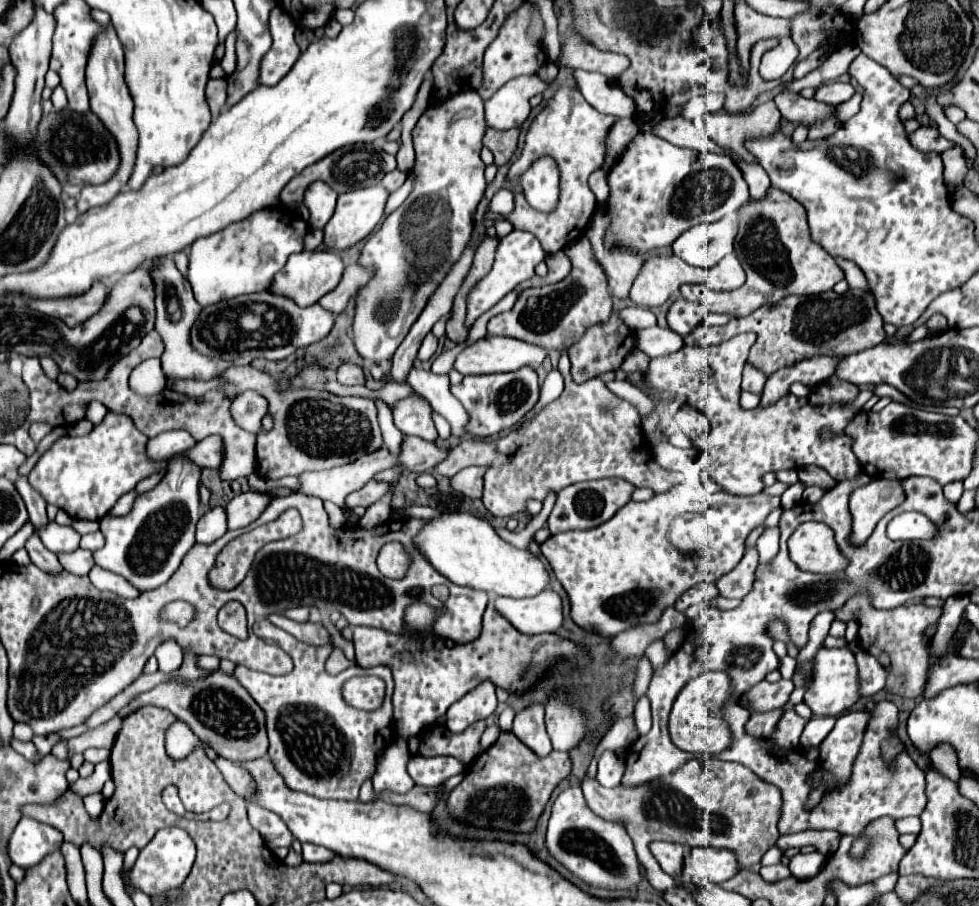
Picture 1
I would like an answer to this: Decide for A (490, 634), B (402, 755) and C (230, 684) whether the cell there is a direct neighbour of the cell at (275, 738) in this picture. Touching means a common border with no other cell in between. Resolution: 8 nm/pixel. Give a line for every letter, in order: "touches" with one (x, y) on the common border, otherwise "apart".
A: touches (393, 688)
B: touches (381, 756)
C: touches (260, 708)

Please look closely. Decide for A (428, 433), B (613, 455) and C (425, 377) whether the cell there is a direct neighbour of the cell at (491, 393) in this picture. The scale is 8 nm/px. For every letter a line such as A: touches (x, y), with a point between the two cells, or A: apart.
A: apart
B: touches (476, 437)
C: touches (467, 415)

